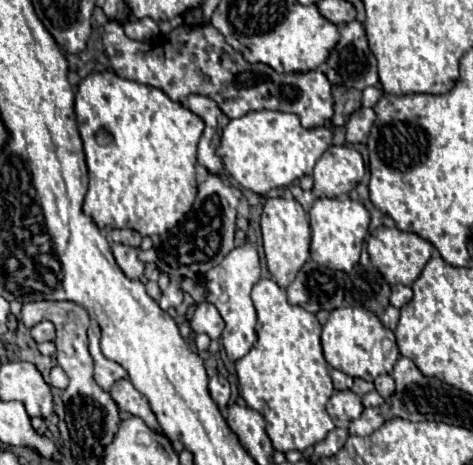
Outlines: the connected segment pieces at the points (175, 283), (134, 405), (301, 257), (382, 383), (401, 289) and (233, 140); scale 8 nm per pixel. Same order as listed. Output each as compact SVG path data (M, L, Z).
M182 278L171 280L167 288L162 291L162 297L159 300L159 306L162 310L168 310L171 307L176 308L176 304L181 304L184 298L184 292L181 288Z
M118 380L114 384L114 394L110 392L110 396L114 396L114 400L120 406L120 410L130 412L130 414L142 418L148 424L148 428L152 428L156 432L162 432L162 428L160 428L154 412L150 410L148 400L132 386L130 380Z
M268 198L262 210L262 238L264 238L264 254L268 262L268 270L280 288L286 288L298 274L298 270L308 260L308 244L310 244L310 224L304 208L294 198Z
M388 374L378 376L378 378L374 380L374 386L376 386L376 392L378 392L380 396L384 396L384 398L388 398L390 394L394 394L394 380L392 380L392 376L388 376Z
M398 284L398 286L392 288L390 304L396 306L396 308L402 308L410 298L412 298L412 288L410 288L410 286L402 286L402 284Z
M248 112L242 118L234 118L222 132L216 154L224 162L224 170L246 190L267 195L272 188L288 186L290 182L312 174L316 160L326 152L332 142L332 132L324 126L302 128L296 114L286 112Z

